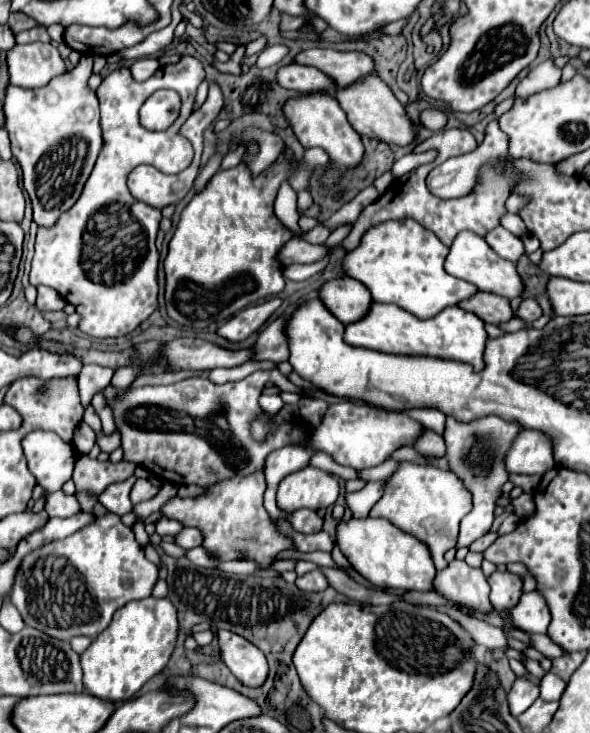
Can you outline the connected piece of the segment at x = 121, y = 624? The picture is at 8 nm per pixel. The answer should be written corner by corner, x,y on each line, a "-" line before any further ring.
148,596
144,600
132,600
122,606
110,626
90,644
82,654
84,688
104,700
120,702
130,698
142,688
154,674
158,674
170,660
178,640
176,608
168,598

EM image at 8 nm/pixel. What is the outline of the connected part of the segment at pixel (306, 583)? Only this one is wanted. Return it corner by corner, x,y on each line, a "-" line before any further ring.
312,570
312,572
306,572
304,576
296,578
296,586
300,586
302,590
324,590
324,588
328,588
328,582
320,570

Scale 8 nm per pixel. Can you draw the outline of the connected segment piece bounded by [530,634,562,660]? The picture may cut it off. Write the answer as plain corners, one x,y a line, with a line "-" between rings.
530,634
530,642
532,642
532,646
538,650
538,652
542,652
546,658
558,658
558,656
562,656
562,650
560,650
560,646
556,646
546,634

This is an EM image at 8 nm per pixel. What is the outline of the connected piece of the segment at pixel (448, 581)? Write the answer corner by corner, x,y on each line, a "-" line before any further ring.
454,558
444,570
436,574
436,592
464,606
472,606
484,612
492,610
488,602
490,586
482,568
472,568
464,560

